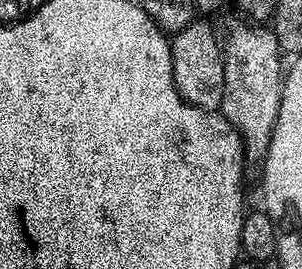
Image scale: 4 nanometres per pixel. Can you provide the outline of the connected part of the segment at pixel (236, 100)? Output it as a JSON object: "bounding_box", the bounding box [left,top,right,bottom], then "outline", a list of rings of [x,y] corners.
{"bounding_box":[220,24,284,155],"outline":[[[262,24],[238,26],[226,42],[221,43],[224,84],[222,85],[222,105],[220,113],[229,120],[231,127],[237,130],[244,139],[244,150],[247,155],[265,155],[270,147],[270,133],[278,119],[278,109],[282,99],[284,81],[284,62],[280,57],[278,41],[273,29]]]}

